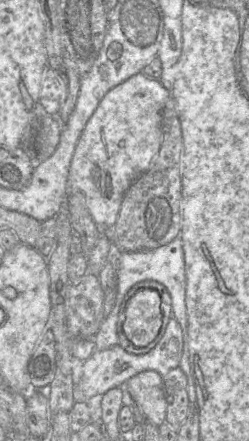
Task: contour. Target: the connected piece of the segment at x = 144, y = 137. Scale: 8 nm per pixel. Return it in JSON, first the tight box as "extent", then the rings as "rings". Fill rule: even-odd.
{"extent":[68,72,170,229],"rings":[[[141,72],[112,88],[88,120],[74,151],[68,186],[84,193],[100,229],[112,229],[125,193],[155,160],[162,143],[162,111],[170,97],[160,80]]]}

